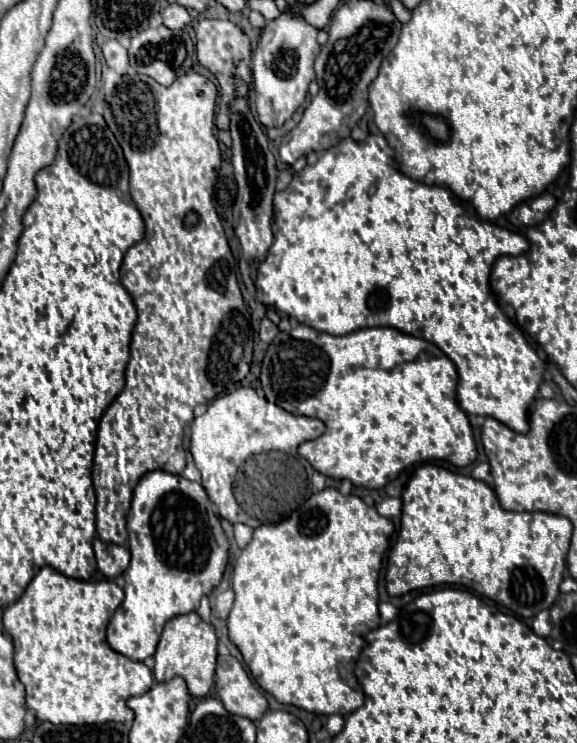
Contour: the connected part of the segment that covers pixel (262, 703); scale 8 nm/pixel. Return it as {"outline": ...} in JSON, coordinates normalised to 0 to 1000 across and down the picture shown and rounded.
{"outline":[[[380,883],[373,899],[373,931],[393,958],[449,969],[463,958],[463,942],[449,926],[438,923],[425,899],[407,883]]]}

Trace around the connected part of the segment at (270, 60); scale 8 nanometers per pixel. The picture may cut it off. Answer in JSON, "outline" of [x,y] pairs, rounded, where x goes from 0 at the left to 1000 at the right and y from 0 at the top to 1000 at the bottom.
{"outline":[[[487,19],[480,27],[470,27],[452,40],[445,67],[438,73],[438,140],[449,156],[449,164],[463,172],[484,172],[508,151],[525,140],[532,129],[536,110],[546,108],[542,83],[553,73],[549,38],[536,35],[525,24],[511,19]]]}

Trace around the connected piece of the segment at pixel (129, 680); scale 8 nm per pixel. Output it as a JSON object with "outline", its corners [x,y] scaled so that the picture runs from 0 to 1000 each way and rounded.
{"outline":[[[78,762],[57,775],[40,802],[9,818],[5,847],[23,859],[29,910],[47,929],[47,953],[61,956],[64,969],[81,969],[88,974],[179,974],[231,969],[231,958],[217,945],[227,937],[258,931],[265,923],[265,904],[248,891],[210,883],[182,861],[185,837],[213,802],[213,794],[196,781],[127,781]]]}

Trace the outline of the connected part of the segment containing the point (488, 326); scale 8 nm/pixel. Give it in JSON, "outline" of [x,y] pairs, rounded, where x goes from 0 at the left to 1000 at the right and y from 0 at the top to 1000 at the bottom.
{"outline":[[[640,180],[626,192],[615,191],[608,183],[601,183],[588,194],[567,199],[546,221],[532,221],[518,234],[511,234],[511,240],[504,242],[504,248],[490,258],[477,258],[473,283],[477,283],[473,285],[477,288],[477,296],[473,296],[477,326],[466,334],[463,347],[445,355],[442,385],[445,385],[445,404],[452,409],[459,409],[466,415],[473,412],[480,420],[497,423],[522,436],[532,436],[539,441],[549,441],[553,447],[577,451],[598,451],[615,447],[622,441],[640,441],[640,439],[678,439],[678,441],[688,441],[695,447],[737,455],[740,460],[750,460],[754,466],[761,466],[775,476],[775,482],[789,490],[792,503],[795,503],[792,544],[802,555],[830,557],[830,560],[851,560],[858,565],[868,565],[875,573],[889,576],[893,581],[913,581],[917,579],[913,552],[917,552],[917,544],[924,541],[924,536],[934,525],[945,493],[941,493],[941,485],[917,466],[906,447],[872,423],[865,409],[858,409],[858,398],[847,390],[847,366],[851,366],[854,353],[865,345],[875,345],[875,342],[899,345],[899,342],[908,342],[917,336],[919,328],[906,318],[899,318],[893,312],[882,312],[875,307],[865,307],[861,301],[847,301],[847,299],[841,299],[827,291],[816,291],[785,266],[785,261],[775,253],[740,250],[733,245],[723,245],[723,242],[712,242],[712,240],[698,237],[688,229],[688,221],[681,215],[681,202],[674,199],[674,194],[667,191],[667,186],[660,180]]]}

